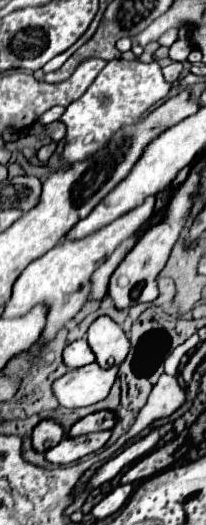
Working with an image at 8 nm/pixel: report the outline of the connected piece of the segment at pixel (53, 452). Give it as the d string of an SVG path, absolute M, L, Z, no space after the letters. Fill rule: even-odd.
M110 430L92 432L92 434L84 434L84 436L76 436L76 438L66 436L60 444L52 446L50 450L46 450L46 458L52 464L72 464L72 462L78 462L84 456L88 456L92 452L98 452L108 442L110 436L112 436Z

